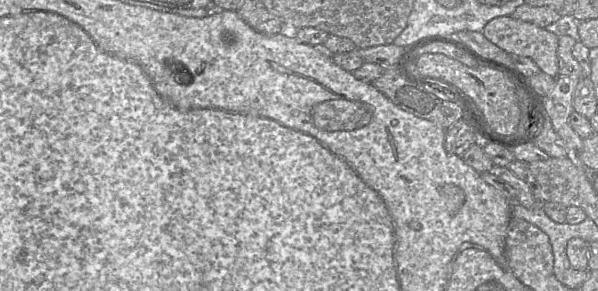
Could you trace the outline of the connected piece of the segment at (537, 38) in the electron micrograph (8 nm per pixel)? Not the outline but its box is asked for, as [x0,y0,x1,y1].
[482,16,558,76]

